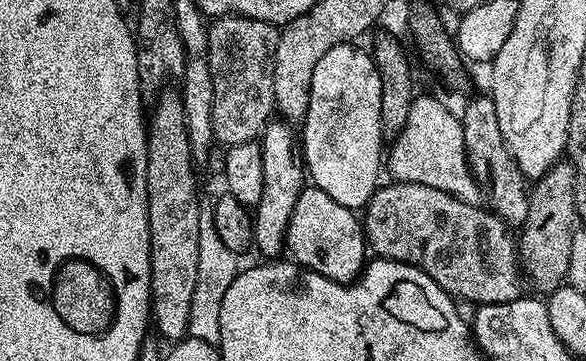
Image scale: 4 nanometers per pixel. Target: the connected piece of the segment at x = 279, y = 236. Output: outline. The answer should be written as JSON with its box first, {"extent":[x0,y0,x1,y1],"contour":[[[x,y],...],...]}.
{"extent":[251,119,305,259],"contour":[[[272,119],[268,121],[261,138],[261,168],[265,170],[265,187],[261,190],[259,204],[253,209],[251,235],[254,248],[259,248],[259,253],[263,256],[260,258],[263,259],[275,259],[284,252],[289,215],[293,215],[293,203],[297,203],[297,195],[301,195],[305,188],[305,166],[296,146],[295,149],[291,146],[291,129],[288,122]]]}

